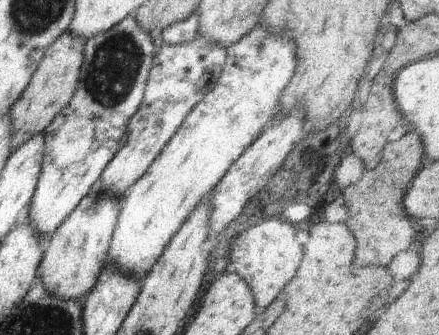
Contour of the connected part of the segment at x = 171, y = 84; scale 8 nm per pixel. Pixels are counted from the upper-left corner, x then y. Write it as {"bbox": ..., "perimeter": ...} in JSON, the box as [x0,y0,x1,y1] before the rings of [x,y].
{"bbox":[90,36,227,199],"perimeter":[[[198,36],[190,43],[169,46],[163,44],[152,62],[144,92],[143,102],[127,125],[128,140],[122,143],[114,159],[105,167],[98,183],[91,187],[90,196],[120,199],[125,191],[136,183],[164,146],[179,130],[197,103],[200,103],[216,85],[223,72],[227,51],[216,44],[207,44]]]}

